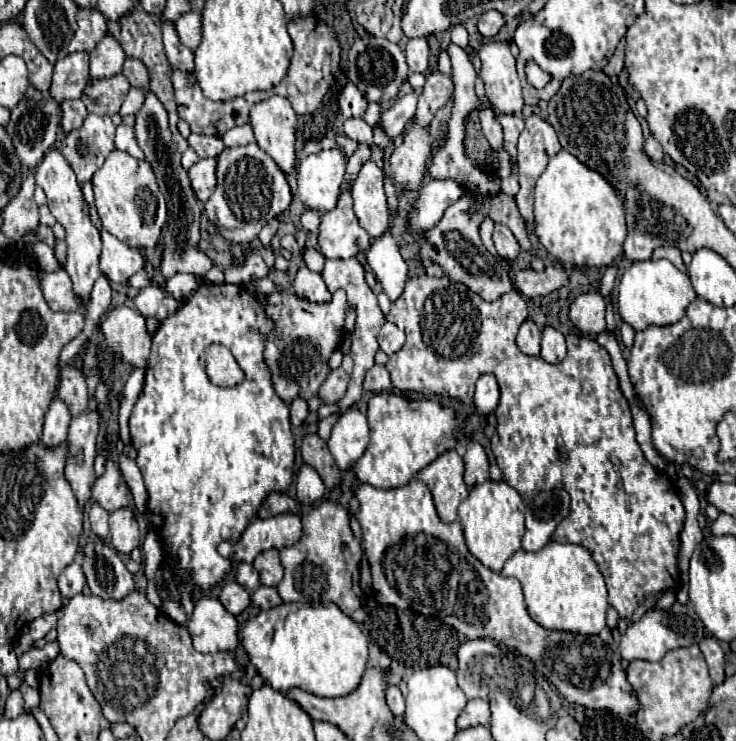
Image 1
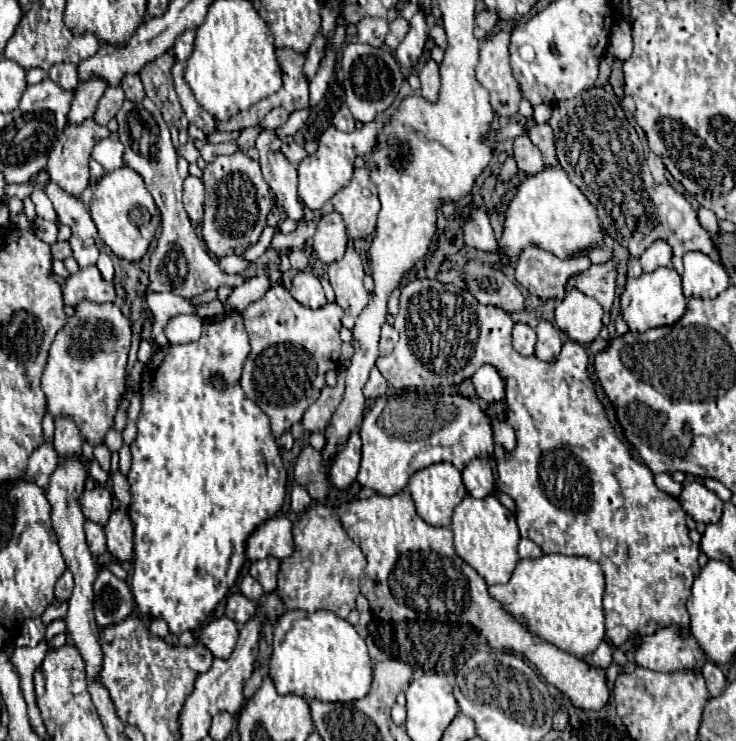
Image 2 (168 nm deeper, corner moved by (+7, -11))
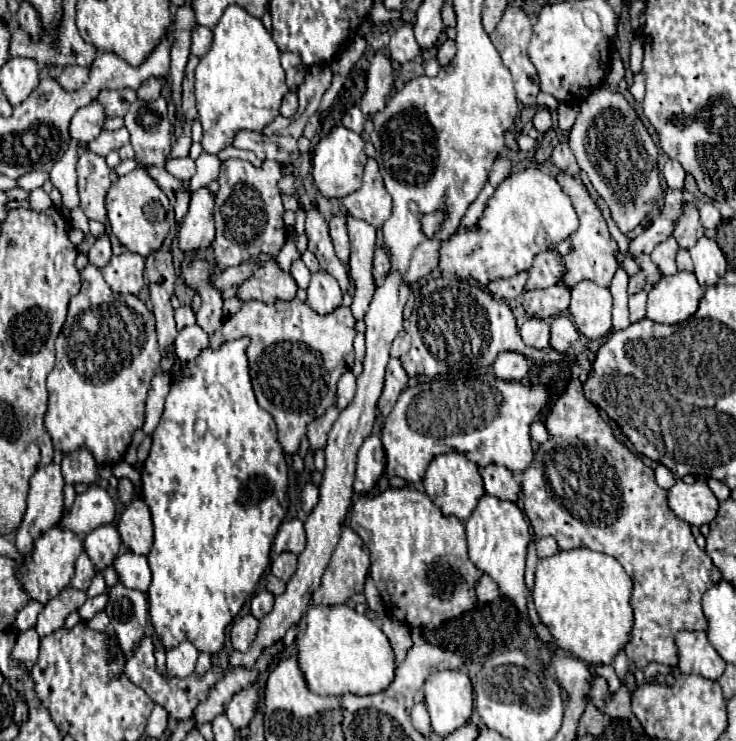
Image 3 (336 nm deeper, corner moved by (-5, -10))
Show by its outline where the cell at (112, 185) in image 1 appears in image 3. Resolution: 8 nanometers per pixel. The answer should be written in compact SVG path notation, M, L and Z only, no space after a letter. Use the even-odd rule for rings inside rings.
M134 169L132 173L122 175L112 183L106 195L108 221L110 221L112 233L120 239L120 243L128 251L148 257L148 253L158 249L166 239L170 225L166 221L166 211L164 211L164 205L160 203L160 197L166 197L166 195L160 191L156 181L144 169Z

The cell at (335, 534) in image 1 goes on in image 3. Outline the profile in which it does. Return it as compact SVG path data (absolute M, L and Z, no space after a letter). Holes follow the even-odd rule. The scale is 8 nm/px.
M344 525L338 547L330 561L330 567L326 569L326 573L322 577L322 585L312 595L312 603L314 605L342 605L342 603L346 603L350 595L360 593L364 589L368 569L370 569L370 553L368 553L366 543L348 525Z

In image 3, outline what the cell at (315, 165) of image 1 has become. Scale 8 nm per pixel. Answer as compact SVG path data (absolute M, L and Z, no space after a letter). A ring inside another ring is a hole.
M338 125L314 149L314 157L312 157L314 183L316 183L316 187L320 189L320 193L324 197L342 199L344 195L348 195L348 193L352 193L352 191L356 191L360 187L364 163L366 163L366 153L364 153L362 137L358 133L354 133L354 131Z

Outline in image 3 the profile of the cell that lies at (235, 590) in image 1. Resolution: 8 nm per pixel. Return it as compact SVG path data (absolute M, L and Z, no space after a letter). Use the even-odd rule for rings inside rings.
M262 591L262 593L256 593L250 601L250 613L256 617L256 619L262 619L264 615L268 615L274 607L274 595L270 591Z

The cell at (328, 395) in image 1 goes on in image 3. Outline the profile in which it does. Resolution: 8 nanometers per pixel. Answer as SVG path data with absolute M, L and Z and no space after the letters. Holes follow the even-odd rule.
M332 405L320 419L312 421L308 425L308 443L310 443L310 451L318 451L318 449L324 449L326 447L326 439L328 439L328 431L332 429L334 421L338 419L340 411Z

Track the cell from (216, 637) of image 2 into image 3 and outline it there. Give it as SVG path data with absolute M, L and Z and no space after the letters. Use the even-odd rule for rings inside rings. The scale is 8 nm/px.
M244 615L240 619L236 619L232 623L230 629L230 639L232 639L232 647L240 653L246 653L248 647L252 647L256 633L258 633L258 625L260 621L254 615Z

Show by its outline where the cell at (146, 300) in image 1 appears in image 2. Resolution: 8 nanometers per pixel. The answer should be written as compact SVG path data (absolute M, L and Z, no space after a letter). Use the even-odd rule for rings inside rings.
M174 316L168 320L166 328L164 328L166 338L172 344L184 344L184 342L194 342L200 338L202 334L202 320L198 316Z

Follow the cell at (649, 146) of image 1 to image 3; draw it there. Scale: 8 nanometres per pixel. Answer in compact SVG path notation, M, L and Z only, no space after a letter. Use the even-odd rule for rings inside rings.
M668 159L666 165L664 165L664 179L668 183L670 189L676 189L676 187L684 187L684 177L686 177L686 171L682 169L682 165L678 161L672 161Z

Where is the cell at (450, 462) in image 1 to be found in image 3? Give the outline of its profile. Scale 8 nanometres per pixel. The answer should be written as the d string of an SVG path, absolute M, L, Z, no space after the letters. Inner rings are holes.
M460 453L438 455L430 463L422 485L424 485L424 491L428 493L428 497L442 509L444 515L456 515L460 521L466 521L472 515L478 499L486 493L482 477L480 477L480 469Z

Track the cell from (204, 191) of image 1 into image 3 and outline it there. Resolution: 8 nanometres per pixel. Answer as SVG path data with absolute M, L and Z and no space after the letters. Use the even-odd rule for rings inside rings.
M206 187L194 191L188 215L178 231L178 247L182 253L200 253L214 241L214 197Z

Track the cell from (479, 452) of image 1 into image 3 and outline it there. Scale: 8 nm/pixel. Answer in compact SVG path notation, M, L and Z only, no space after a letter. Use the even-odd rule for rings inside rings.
M488 465L482 469L482 479L488 495L498 499L516 501L520 493L520 483L516 481L514 473L502 465Z

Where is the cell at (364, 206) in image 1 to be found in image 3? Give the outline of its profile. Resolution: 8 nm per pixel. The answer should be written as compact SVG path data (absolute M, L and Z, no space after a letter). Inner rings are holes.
M370 157L364 167L362 187L342 199L342 205L356 219L364 219L374 227L382 227L392 213L392 199L384 187L378 163Z

